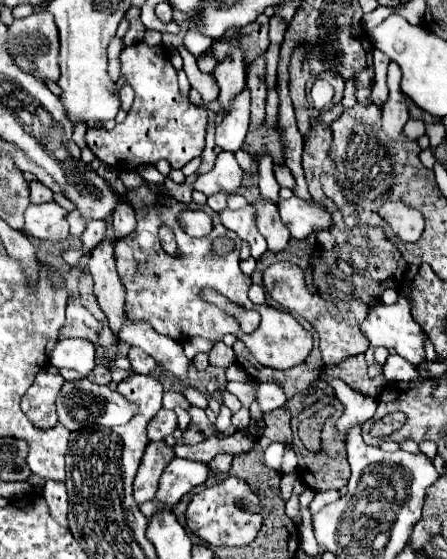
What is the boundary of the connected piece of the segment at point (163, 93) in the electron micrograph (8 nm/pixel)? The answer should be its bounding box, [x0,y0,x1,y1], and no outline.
[85,42,207,172]

